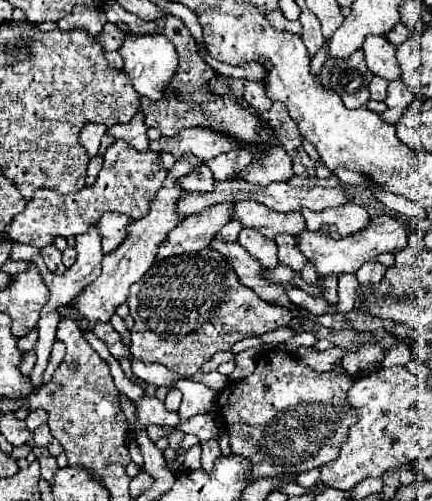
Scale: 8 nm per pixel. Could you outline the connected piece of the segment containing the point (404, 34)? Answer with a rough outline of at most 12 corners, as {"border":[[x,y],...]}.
{"border":[[396,24],[386,36],[392,44],[400,46],[410,36],[408,26]]}

